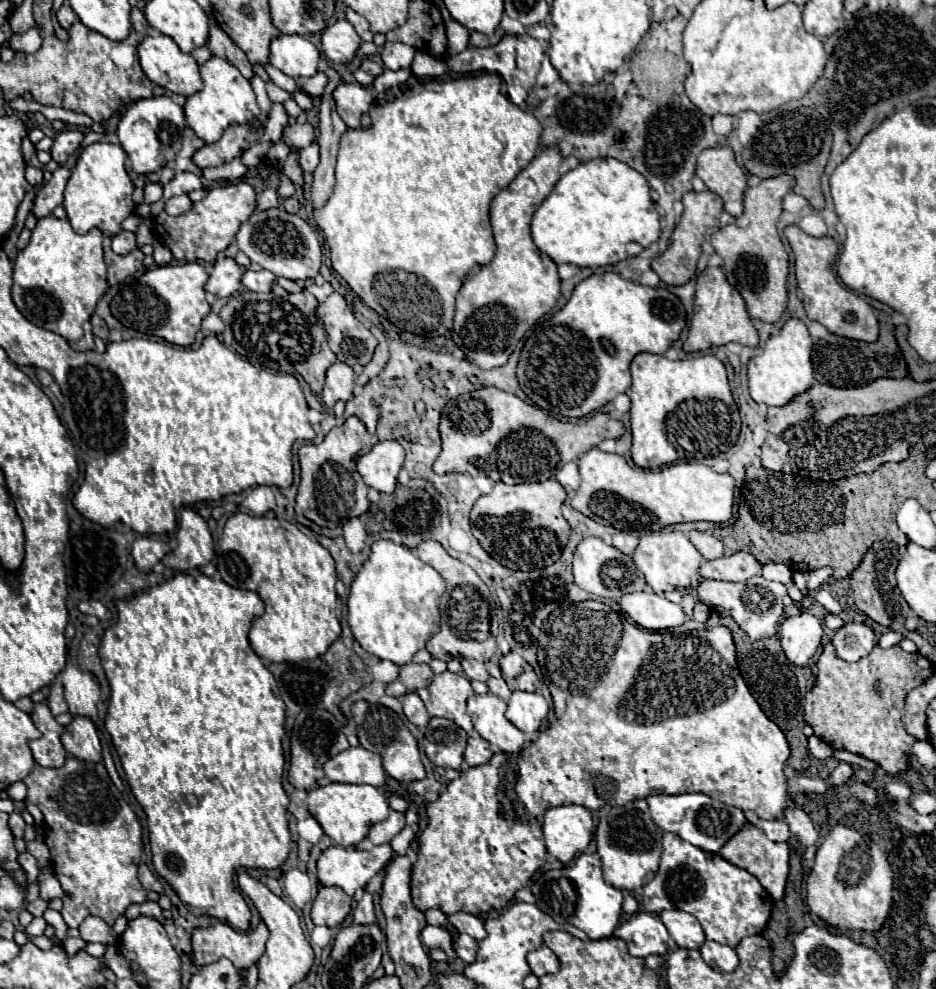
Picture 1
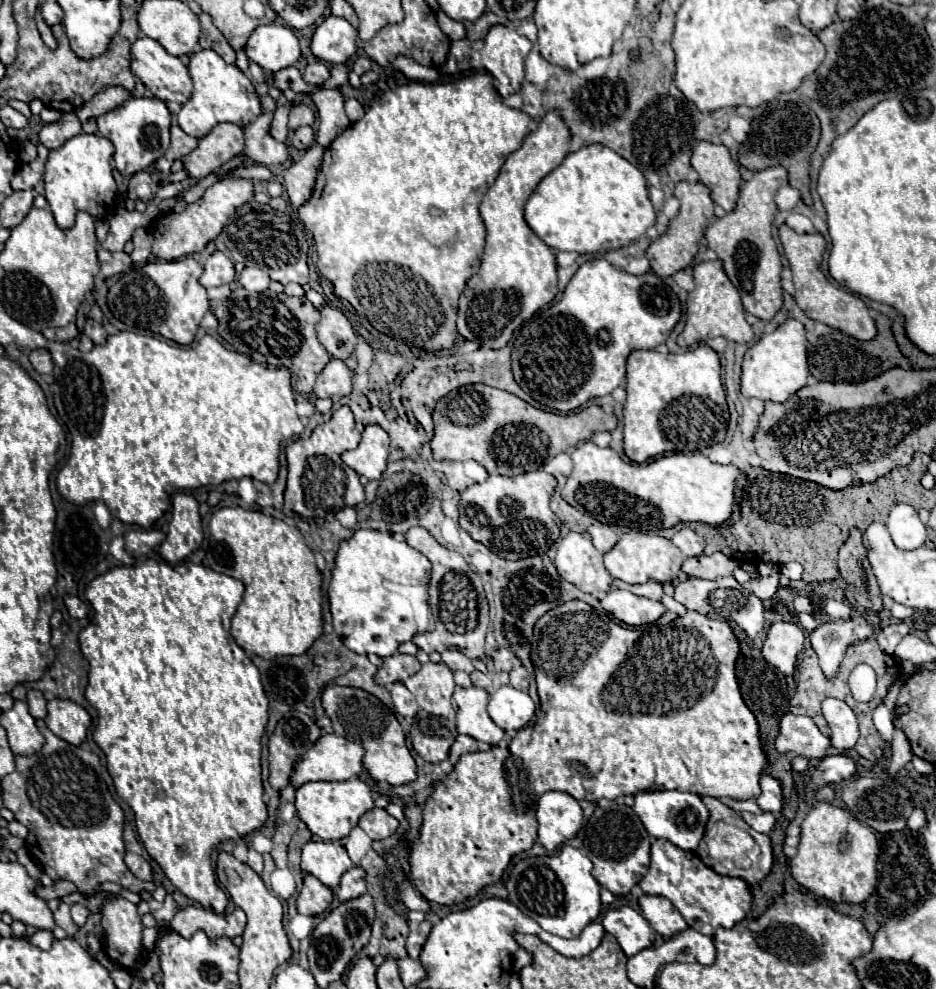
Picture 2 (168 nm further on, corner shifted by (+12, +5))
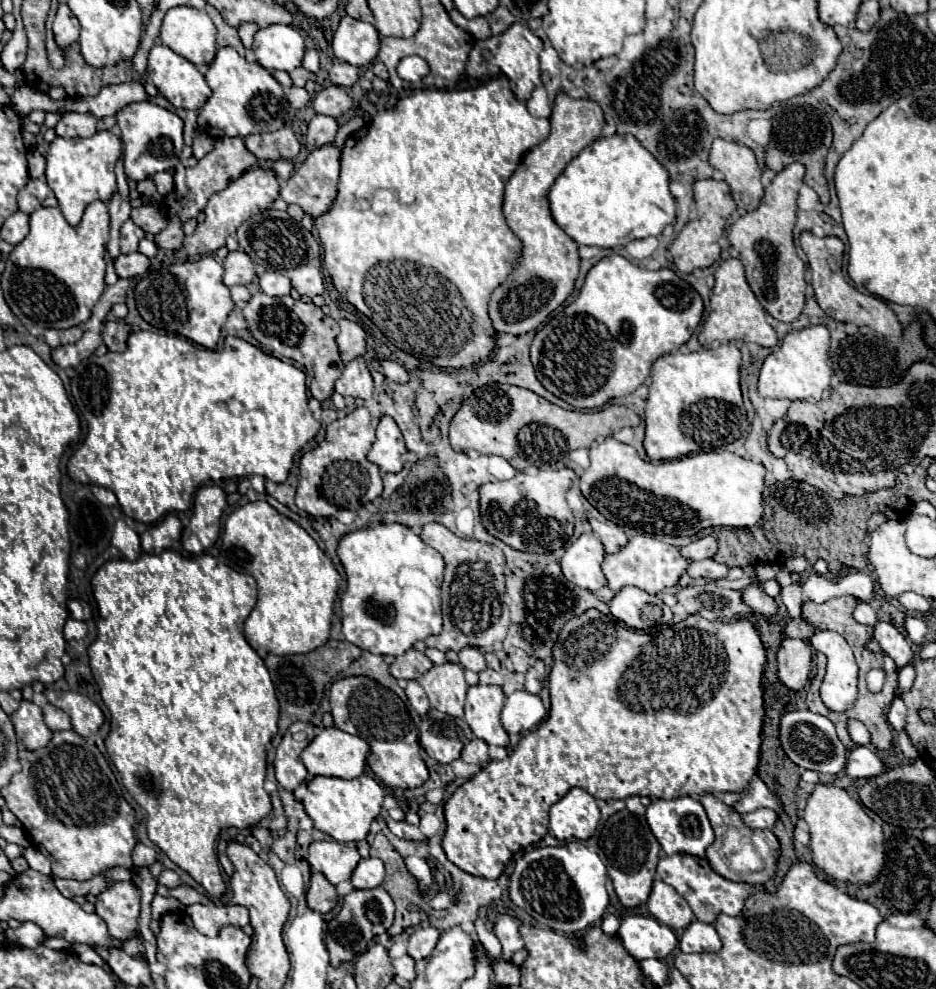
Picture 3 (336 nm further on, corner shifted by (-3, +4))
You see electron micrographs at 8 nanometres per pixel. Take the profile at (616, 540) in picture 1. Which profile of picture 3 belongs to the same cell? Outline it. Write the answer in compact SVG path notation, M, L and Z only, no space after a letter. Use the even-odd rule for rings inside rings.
M589 519L593 531L599 535L601 543L605 545L607 553L617 553L627 545L627 535L623 531L623 527L611 523L611 521L597 521L597 519Z

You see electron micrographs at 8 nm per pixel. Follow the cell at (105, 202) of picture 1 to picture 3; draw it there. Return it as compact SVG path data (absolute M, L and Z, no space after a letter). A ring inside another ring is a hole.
M97 131L93 137L81 139L63 139L57 137L51 143L47 157L47 183L53 189L57 201L59 201L59 209L63 211L65 219L69 225L77 227L81 223L83 211L89 203L93 201L103 201L109 203L111 197L117 191L117 183L115 183L115 165L119 161L123 153L123 143L121 139L111 133L111 131Z

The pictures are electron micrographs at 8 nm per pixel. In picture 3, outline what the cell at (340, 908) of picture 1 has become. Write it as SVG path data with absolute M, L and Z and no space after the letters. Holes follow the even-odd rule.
M323 873L311 875L311 885L307 889L307 905L317 913L329 913L339 901L339 895L331 883L327 883L327 877Z

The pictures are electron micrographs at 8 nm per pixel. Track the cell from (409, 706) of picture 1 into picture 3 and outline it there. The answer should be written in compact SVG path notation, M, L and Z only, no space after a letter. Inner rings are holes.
M407 681L405 693L407 693L407 699L409 699L409 703L413 705L413 709L415 709L419 715L427 715L427 711L429 711L429 699L427 699L423 687L421 687L417 681Z

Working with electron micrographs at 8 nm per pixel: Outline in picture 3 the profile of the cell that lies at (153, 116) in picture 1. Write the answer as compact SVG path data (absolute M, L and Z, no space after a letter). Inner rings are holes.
M139 101L119 109L115 119L121 129L121 141L125 149L123 165L129 179L143 181L159 171L175 169L183 149L183 119L177 113L167 111L151 101Z

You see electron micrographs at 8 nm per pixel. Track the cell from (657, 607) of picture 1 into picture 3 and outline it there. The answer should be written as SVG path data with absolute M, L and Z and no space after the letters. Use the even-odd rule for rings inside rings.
M623 587L609 603L611 615L625 621L633 629L651 629L661 623L671 623L673 611L657 597L647 595L637 587Z

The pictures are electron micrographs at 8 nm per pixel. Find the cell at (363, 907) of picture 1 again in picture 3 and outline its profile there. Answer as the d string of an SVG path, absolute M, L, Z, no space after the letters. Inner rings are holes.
M369 857L369 859L361 859L357 869L353 871L351 887L353 889L373 889L373 887L383 885L383 879L385 879L383 861Z

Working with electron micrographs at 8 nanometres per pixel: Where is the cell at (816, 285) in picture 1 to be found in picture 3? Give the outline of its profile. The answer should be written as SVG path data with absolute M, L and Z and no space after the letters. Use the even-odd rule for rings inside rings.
M803 231L799 237L801 249L807 255L809 269L811 269L811 287L815 289L815 299L819 307L833 319L843 323L855 323L859 327L869 327L879 335L901 335L901 325L895 317L895 313L889 309L889 305L875 297L857 291L853 285L849 285L843 277L841 265L843 265L843 241L839 237L815 237L809 231Z

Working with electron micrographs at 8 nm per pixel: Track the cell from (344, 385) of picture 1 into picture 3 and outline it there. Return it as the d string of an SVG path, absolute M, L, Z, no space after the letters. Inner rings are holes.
M353 359L345 365L343 375L335 383L335 391L343 397L355 399L371 399L373 395L373 379L363 359Z

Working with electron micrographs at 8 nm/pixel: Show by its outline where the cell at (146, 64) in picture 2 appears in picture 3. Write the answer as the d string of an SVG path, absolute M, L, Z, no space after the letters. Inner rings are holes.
M153 45L149 51L149 61L147 61L147 73L151 75L151 81L155 83L157 91L173 105L173 107L183 107L189 111L197 111L203 107L203 103L211 97L211 89L205 81L205 77L197 71L197 67L171 51L167 45Z

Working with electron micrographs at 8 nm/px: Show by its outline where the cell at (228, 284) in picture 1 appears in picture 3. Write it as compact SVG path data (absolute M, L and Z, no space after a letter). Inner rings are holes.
M237 249L237 251L233 251L233 253L229 253L225 257L223 269L225 269L223 283L227 287L249 285L255 279L255 265L249 259L249 255L245 251L241 251L241 249Z

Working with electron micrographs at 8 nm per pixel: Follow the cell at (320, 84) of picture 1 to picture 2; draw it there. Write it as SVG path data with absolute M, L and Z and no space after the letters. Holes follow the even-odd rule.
M312 62L312 64L308 64L304 68L304 74L302 76L304 76L304 80L308 84L322 84L324 80L330 78L330 70L322 62Z

